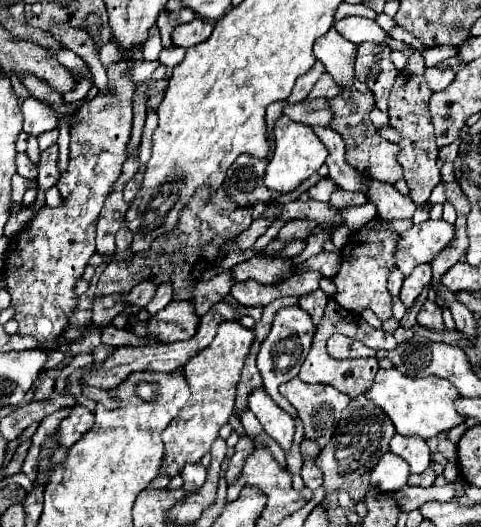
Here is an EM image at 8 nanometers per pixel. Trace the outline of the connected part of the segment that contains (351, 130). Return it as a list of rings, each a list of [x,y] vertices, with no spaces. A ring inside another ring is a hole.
[[[343,90],[343,94],[339,98],[333,98],[329,100],[331,102],[331,108],[333,108],[333,120],[331,120],[331,128],[335,132],[339,132],[345,140],[345,146],[347,146],[347,162],[359,170],[359,172],[365,172],[367,176],[371,178],[377,178],[381,182],[389,182],[389,184],[395,184],[397,180],[403,178],[403,170],[399,166],[399,162],[395,160],[395,154],[399,150],[397,144],[391,144],[387,140],[383,140],[375,126],[371,124],[369,120],[369,110],[375,106],[375,100],[373,100],[373,94],[367,92],[367,94],[361,94],[361,92],[351,92],[347,94],[347,90]]]

